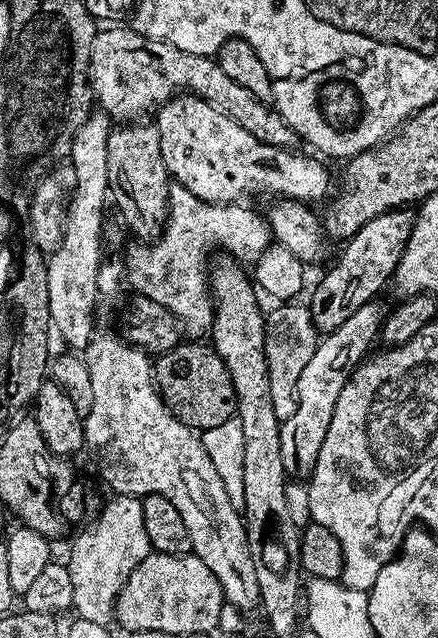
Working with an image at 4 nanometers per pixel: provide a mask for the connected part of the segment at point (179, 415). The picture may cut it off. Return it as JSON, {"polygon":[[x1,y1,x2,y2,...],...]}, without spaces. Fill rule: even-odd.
{"polygon":[[181,343,158,354,154,358,153,368,155,387,165,407,169,407,169,411,181,423,185,423,185,427,196,431,221,427,225,419,236,416,237,391,233,391,233,379,229,379,229,371,221,355,217,355,210,344]]}

